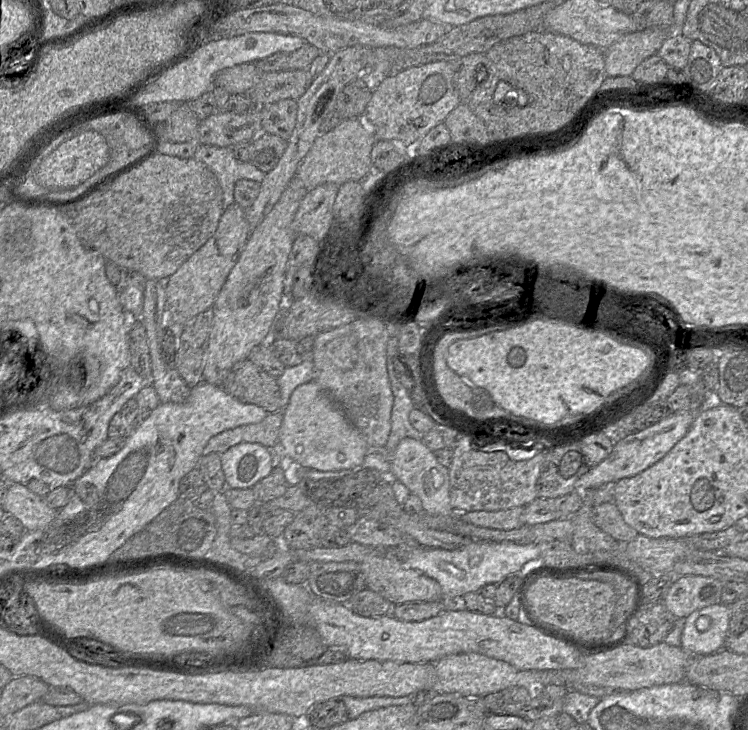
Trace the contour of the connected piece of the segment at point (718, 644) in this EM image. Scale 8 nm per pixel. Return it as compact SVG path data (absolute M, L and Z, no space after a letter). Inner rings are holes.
M723 603L707 606L692 612L689 616L685 618L685 624L681 635L681 647L692 656L710 655L720 651L725 646L725 642L729 633L729 622L730 622L730 606L727 606ZM702 616L708 616L711 620L710 628L705 632L699 631L696 627L697 620Z

